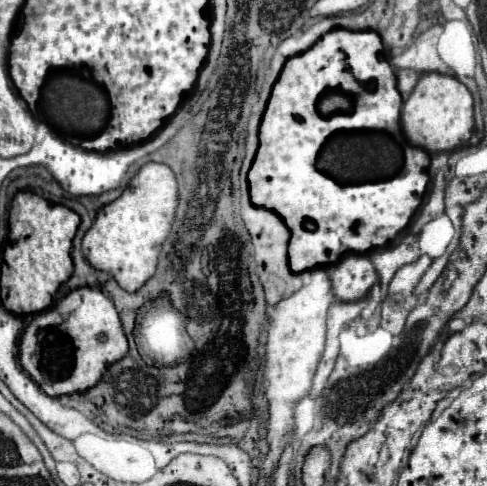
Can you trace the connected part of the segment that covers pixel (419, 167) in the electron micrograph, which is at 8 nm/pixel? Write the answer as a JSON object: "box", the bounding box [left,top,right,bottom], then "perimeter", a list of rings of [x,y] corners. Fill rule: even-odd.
{"box":[248,28,430,272],"perimeter":[[[334,28],[328,34],[324,34],[314,46],[310,46],[306,52],[286,60],[286,66],[282,68],[282,74],[278,76],[278,82],[272,88],[272,96],[268,100],[266,112],[264,112],[262,122],[260,122],[260,148],[256,152],[252,168],[248,172],[248,182],[250,182],[250,200],[252,200],[252,204],[262,206],[262,208],[272,210],[274,214],[278,214],[284,220],[284,224],[288,226],[288,230],[290,230],[288,264],[290,264],[292,272],[304,272],[304,270],[310,270],[310,268],[316,268],[316,266],[334,264],[344,254],[364,254],[364,252],[368,252],[372,248],[386,246],[398,232],[402,232],[408,226],[408,222],[410,222],[412,214],[416,212],[416,208],[420,206],[422,194],[426,192],[428,182],[430,182],[430,176],[428,176],[430,156],[428,156],[426,150],[414,148],[404,140],[404,134],[402,134],[402,130],[398,126],[400,124],[400,108],[402,108],[402,96],[398,94],[398,88],[396,88],[396,76],[394,76],[394,70],[390,68],[390,64],[386,62],[386,58],[382,58],[382,40],[378,38],[376,32],[370,32],[370,30],[352,32],[352,30],[344,30],[344,28]],[[324,92],[344,92],[346,96],[352,98],[352,110],[322,116],[318,112],[318,100],[324,96]]]}

